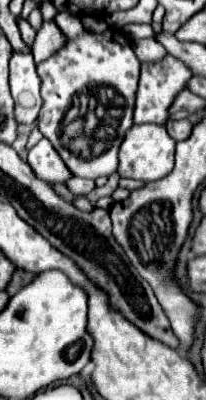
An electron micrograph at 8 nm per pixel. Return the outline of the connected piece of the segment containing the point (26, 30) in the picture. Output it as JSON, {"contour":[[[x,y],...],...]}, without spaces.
{"contour":[[[17,18],[17,26],[19,26],[19,32],[21,32],[23,40],[31,46],[31,44],[33,44],[33,38],[35,38],[35,30],[33,30],[33,26],[29,24],[29,20],[25,20],[25,18]]]}

